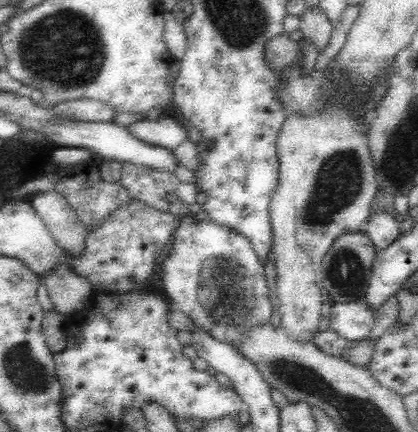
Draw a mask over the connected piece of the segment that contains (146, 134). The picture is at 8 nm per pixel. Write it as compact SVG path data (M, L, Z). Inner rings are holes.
M153 114L146 119L135 120L127 126L127 131L147 144L168 148L172 152L188 139L187 129L168 115Z

